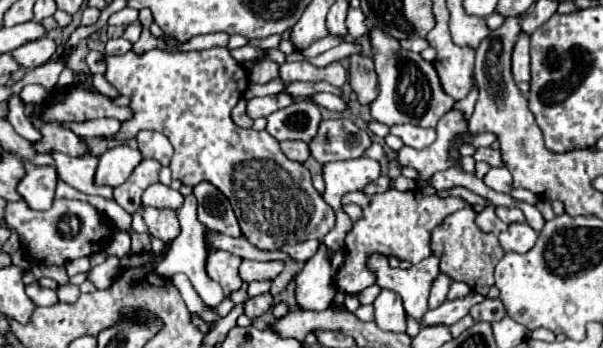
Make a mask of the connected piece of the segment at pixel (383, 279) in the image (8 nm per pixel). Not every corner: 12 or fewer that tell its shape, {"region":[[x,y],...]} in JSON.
{"region":[[374,254],[368,264],[380,288],[402,296],[416,322],[428,312],[430,282],[438,256],[408,270],[388,266]]}

